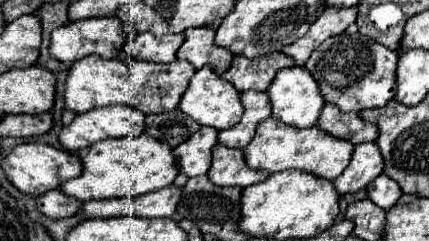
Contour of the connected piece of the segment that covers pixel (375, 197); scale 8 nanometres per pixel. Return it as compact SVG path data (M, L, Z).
M381 174L367 186L367 194L379 208L389 210L399 200L399 196L403 192L401 192L399 184L395 184L395 180L391 180L389 176Z

